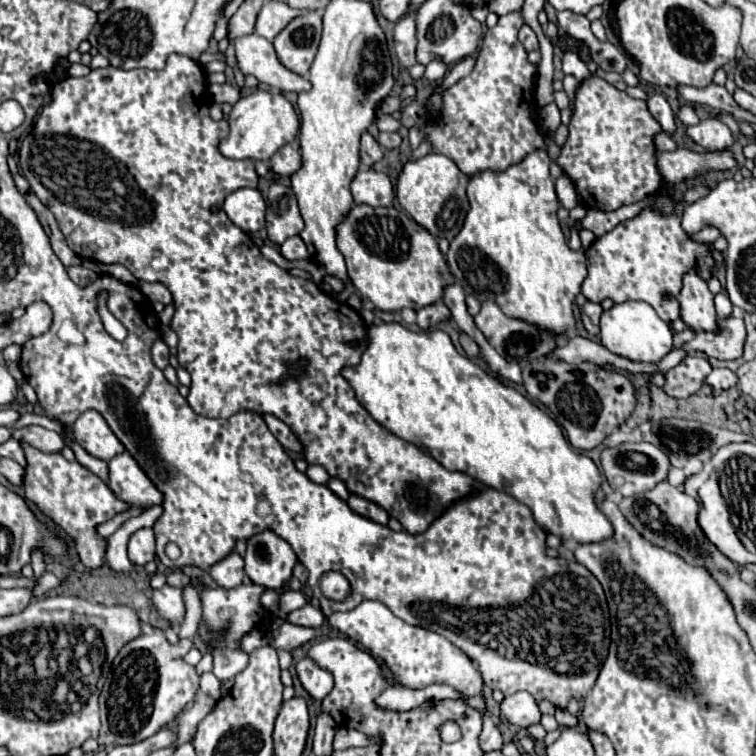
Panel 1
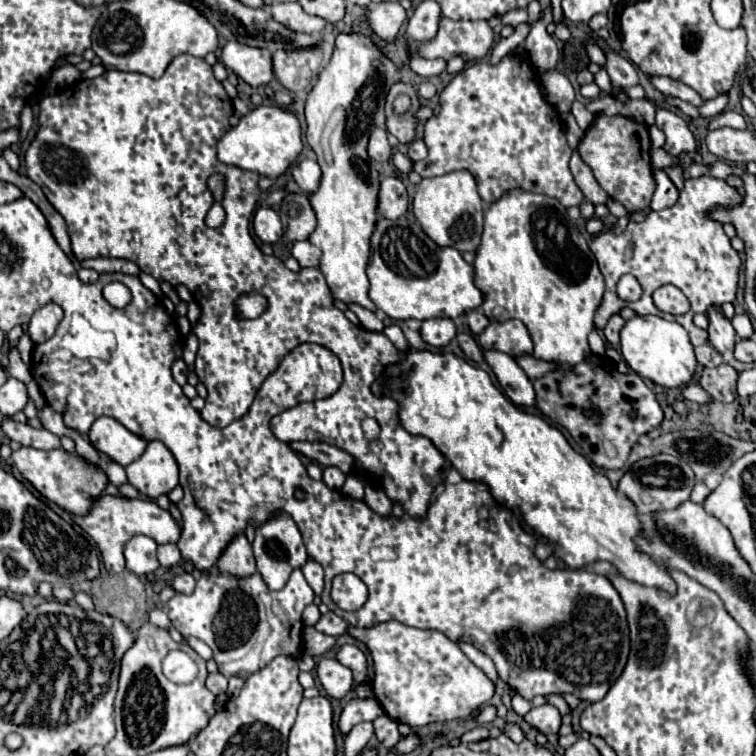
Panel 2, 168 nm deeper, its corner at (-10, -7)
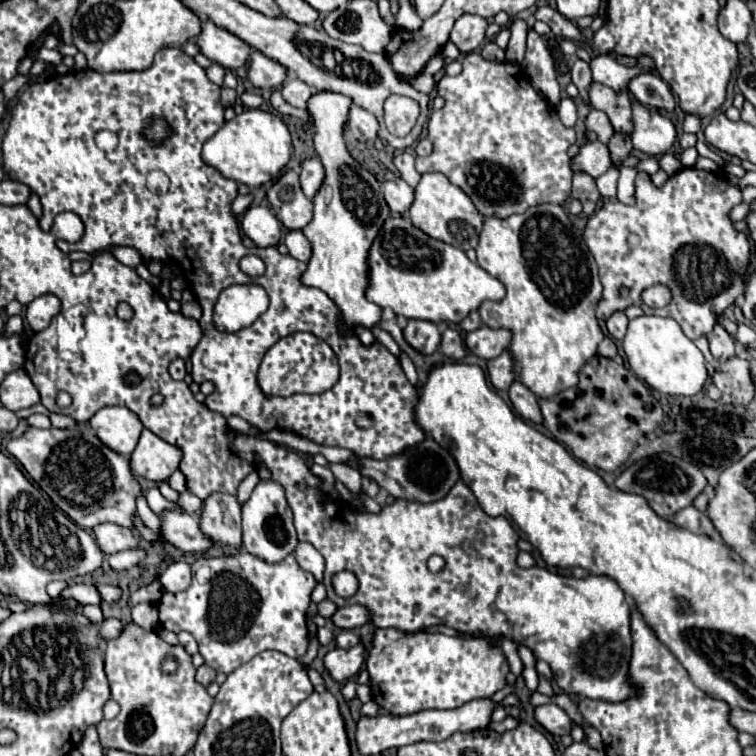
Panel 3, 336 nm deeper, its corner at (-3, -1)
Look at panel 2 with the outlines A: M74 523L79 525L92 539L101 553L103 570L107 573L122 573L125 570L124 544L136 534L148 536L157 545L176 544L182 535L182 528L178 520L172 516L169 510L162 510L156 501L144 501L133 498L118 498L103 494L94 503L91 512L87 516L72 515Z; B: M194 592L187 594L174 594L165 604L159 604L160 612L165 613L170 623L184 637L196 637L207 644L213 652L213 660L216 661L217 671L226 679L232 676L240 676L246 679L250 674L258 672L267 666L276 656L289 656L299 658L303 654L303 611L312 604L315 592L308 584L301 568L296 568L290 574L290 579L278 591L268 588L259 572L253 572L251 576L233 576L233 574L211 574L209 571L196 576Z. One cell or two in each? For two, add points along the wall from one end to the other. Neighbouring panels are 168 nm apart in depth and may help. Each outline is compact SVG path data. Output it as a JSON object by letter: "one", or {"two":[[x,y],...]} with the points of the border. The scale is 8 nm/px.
{"A":"one","B":"one"}

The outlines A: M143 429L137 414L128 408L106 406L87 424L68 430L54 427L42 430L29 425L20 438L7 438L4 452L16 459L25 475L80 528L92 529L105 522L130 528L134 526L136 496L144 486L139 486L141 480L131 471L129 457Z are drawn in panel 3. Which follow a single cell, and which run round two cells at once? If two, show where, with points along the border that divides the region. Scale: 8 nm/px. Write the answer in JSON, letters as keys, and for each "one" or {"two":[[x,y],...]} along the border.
{"A":{"two":[[86,424],[105,445],[121,456],[128,458]]}}

